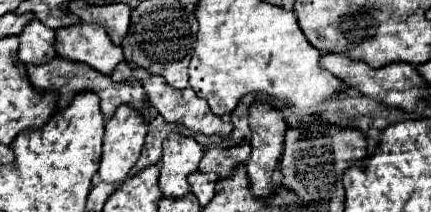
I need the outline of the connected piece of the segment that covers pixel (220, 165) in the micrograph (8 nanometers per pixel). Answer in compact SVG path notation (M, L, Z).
M244 141L236 147L212 145L204 149L200 161L200 173L214 173L218 177L230 177L238 165L244 165L250 159L250 145Z

